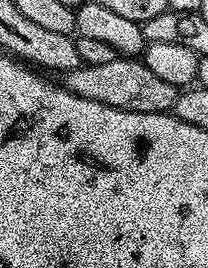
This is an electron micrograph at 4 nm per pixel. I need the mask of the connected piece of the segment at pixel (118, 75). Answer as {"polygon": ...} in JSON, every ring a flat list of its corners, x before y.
{"polygon":[[116,58,113,62,104,62,102,66,80,63,72,72,66,73,65,87,81,98,89,98,93,102,105,102,105,106,137,114,171,112,180,94,180,89,169,86,169,82,154,76,149,71,149,66,145,66,139,58]]}

